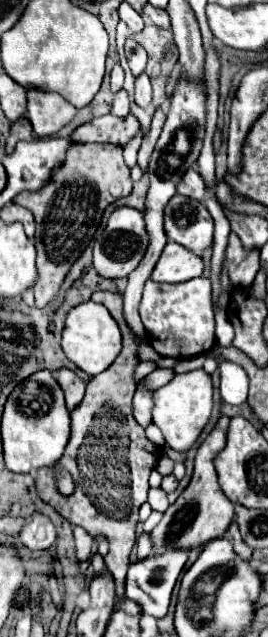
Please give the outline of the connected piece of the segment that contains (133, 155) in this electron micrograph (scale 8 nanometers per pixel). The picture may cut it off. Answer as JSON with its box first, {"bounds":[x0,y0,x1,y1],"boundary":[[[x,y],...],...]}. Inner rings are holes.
{"bounds":[123,127,143,168],"boundary":[[[142,127],[138,131],[135,138],[133,138],[123,149],[123,156],[125,163],[132,168],[137,163],[137,153],[143,140]]]}

